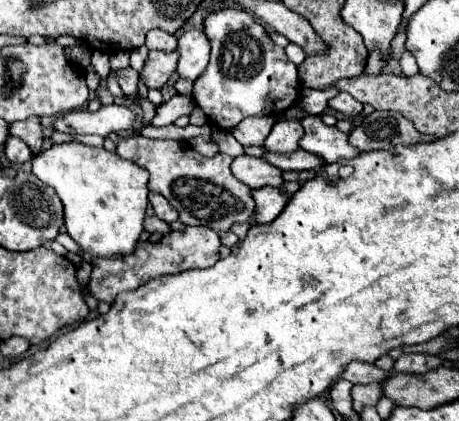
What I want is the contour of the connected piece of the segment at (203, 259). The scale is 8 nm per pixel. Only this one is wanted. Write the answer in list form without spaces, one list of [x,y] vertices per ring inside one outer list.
[[[184,228],[184,230],[172,230],[162,236],[158,244],[142,242],[136,246],[136,250],[128,256],[128,262],[124,258],[94,258],[92,260],[92,276],[88,288],[92,290],[96,300],[104,300],[108,304],[114,302],[114,298],[120,292],[136,290],[138,286],[146,284],[148,280],[156,276],[166,274],[178,274],[190,268],[208,268],[216,260],[220,260],[220,236],[214,230],[208,228]]]

